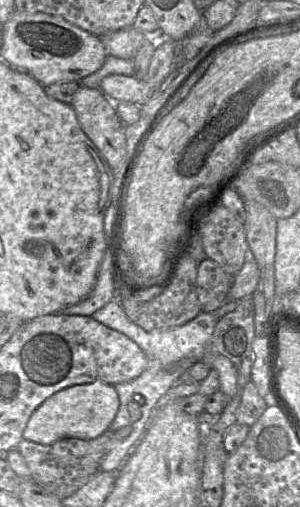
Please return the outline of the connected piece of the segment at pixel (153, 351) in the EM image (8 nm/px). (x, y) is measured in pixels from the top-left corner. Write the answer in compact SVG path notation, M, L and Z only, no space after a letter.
M117 299L111 300L104 307L96 311L92 318L106 327L118 331L133 342L135 342L149 359L148 368L138 377L128 382L116 384L114 387L119 396L118 412L108 428L109 431L116 431L126 426L131 426L134 422L128 411L128 404L134 399L140 404L141 418L152 421L154 413L161 406L162 398L168 390L180 379L183 374L183 368L177 365L177 362L184 358L196 359L208 364L212 369L218 372L220 380L220 390L231 399L236 395L237 370L234 364L225 356L218 353L208 352L208 343L212 337L215 326L219 321L219 314L215 312L201 311L191 321L167 329L157 329L147 331L134 324L126 316L121 304Z

